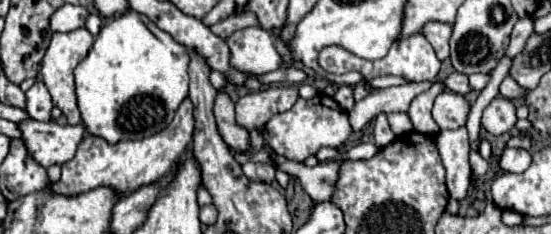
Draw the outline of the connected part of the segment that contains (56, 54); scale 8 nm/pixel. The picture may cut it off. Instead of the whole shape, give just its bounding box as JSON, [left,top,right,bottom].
[40,28,94,124]

